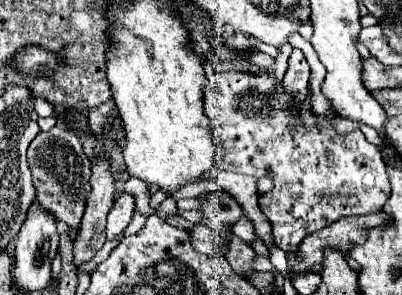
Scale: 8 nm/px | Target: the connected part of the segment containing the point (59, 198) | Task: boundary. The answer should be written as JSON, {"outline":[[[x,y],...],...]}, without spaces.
{"outline":[[[58,122],[52,130],[40,132],[32,140],[32,144],[28,146],[28,166],[32,170],[32,180],[34,180],[34,186],[38,192],[36,200],[44,206],[44,210],[54,214],[54,218],[58,222],[68,224],[70,230],[74,226],[78,226],[82,220],[82,214],[84,214],[86,198],[92,190],[90,160],[86,158],[86,154],[82,150],[80,138],[76,138],[74,132],[70,132],[70,128],[66,128],[62,122]]]}

